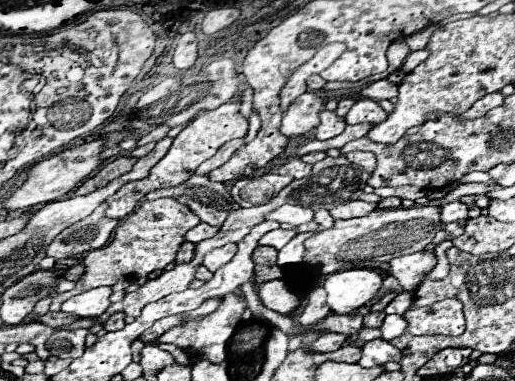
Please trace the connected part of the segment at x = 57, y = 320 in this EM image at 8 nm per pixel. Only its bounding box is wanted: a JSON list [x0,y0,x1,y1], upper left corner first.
[39,311,81,329]

